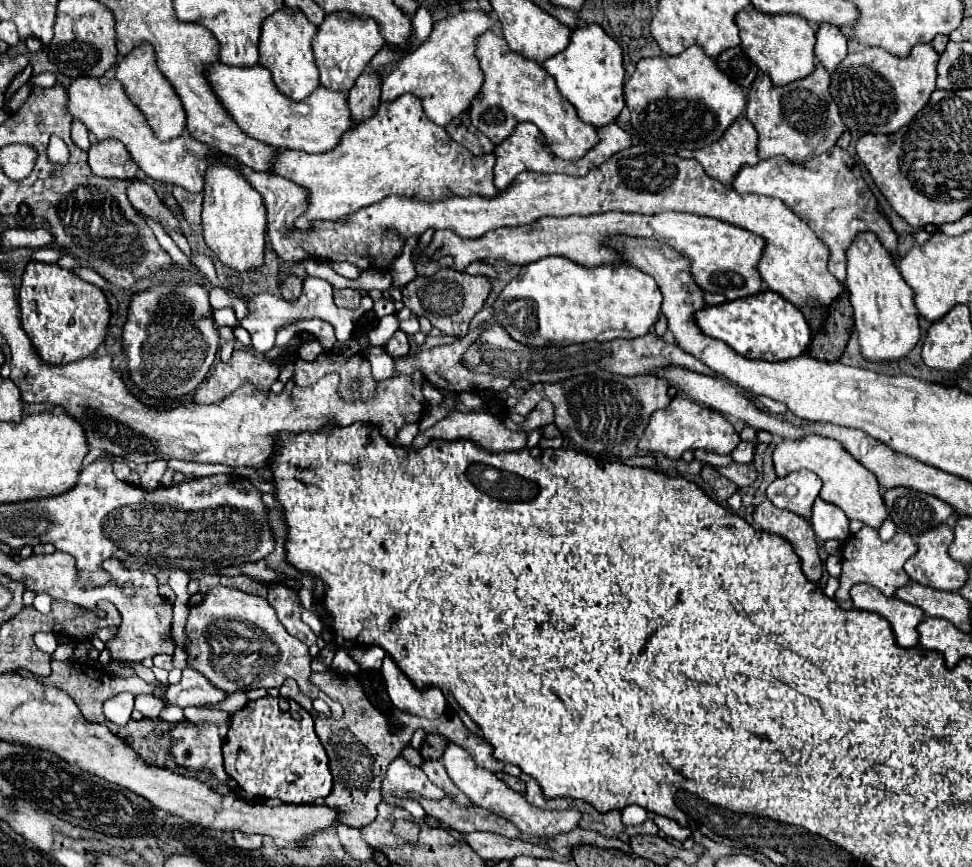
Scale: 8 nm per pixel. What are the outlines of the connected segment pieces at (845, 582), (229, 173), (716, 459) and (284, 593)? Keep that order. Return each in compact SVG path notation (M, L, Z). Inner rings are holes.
M864 525L858 533L850 535L842 545L842 575L840 575L840 589L836 591L836 599L848 601L850 589L856 583L868 583L868 585L884 591L884 595L892 597L896 589L904 587L910 581L910 577L904 571L904 563L914 553L916 553L916 543L912 541L912 537L908 533L898 531L894 535L894 539L882 541L876 529Z
M212 163L204 177L204 211L202 211L202 235L212 253L230 269L244 273L258 269L264 263L266 247L266 209L262 197L238 169L224 163Z
M694 451L696 459L702 463L708 463L712 467L728 467L732 463L730 455L716 455L716 453L708 453L708 451Z
M272 585L268 589L268 601L272 603L280 623L286 627L286 631L290 635L298 637L306 645L314 645L316 643L316 635L300 619L300 599L290 587L286 587L286 585Z

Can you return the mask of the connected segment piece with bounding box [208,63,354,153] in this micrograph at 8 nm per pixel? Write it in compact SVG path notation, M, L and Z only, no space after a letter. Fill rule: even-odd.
M216 63L208 67L208 81L218 95L224 109L234 117L238 127L276 149L296 149L306 153L326 153L334 149L342 135L354 127L354 119L348 107L348 95L316 87L304 101L294 101L282 95L266 67L230 67Z

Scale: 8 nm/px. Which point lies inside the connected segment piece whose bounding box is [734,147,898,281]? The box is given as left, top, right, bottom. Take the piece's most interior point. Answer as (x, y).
(829, 193)

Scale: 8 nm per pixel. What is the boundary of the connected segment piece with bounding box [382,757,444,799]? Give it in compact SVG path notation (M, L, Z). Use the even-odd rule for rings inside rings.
M396 757L388 771L386 771L386 779L382 783L384 791L390 791L392 797L396 799L406 799L410 791L418 791L422 793L422 797L430 797L430 799L442 799L444 791L440 787L436 787L420 767L410 765L406 759Z

